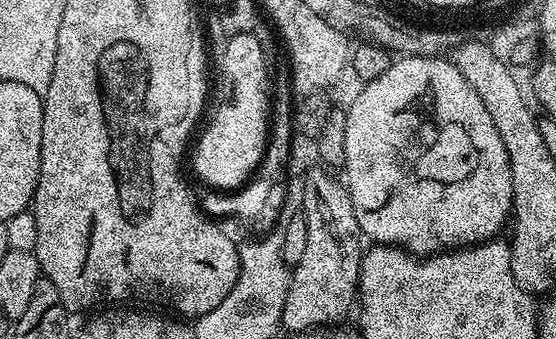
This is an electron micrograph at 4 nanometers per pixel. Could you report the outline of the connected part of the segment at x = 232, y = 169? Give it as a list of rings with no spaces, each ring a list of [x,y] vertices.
[[[233,34],[233,35],[231,35],[231,37],[229,37],[227,39],[227,41],[228,41],[228,43],[225,44],[224,51],[222,51],[220,54],[220,83],[218,83],[216,86],[216,107],[214,107],[212,110],[212,119],[209,120],[208,127],[206,127],[204,131],[202,131],[203,129],[201,129],[199,131],[199,134],[201,133],[200,139],[198,139],[199,138],[199,134],[198,134],[198,137],[195,139],[195,142],[194,142],[194,150],[195,150],[195,146],[196,146],[196,170],[198,173],[200,173],[201,180],[204,182],[209,182],[209,184],[208,184],[209,187],[215,188],[217,191],[221,191],[221,192],[235,191],[237,188],[244,186],[244,184],[246,182],[248,182],[249,179],[251,179],[253,177],[253,175],[255,175],[257,173],[258,167],[261,165],[261,162],[264,159],[264,147],[268,143],[269,119],[270,119],[270,81],[269,81],[269,78],[267,76],[266,65],[265,65],[265,61],[263,60],[262,47],[259,43],[259,40],[256,39],[256,37],[252,34]]]

